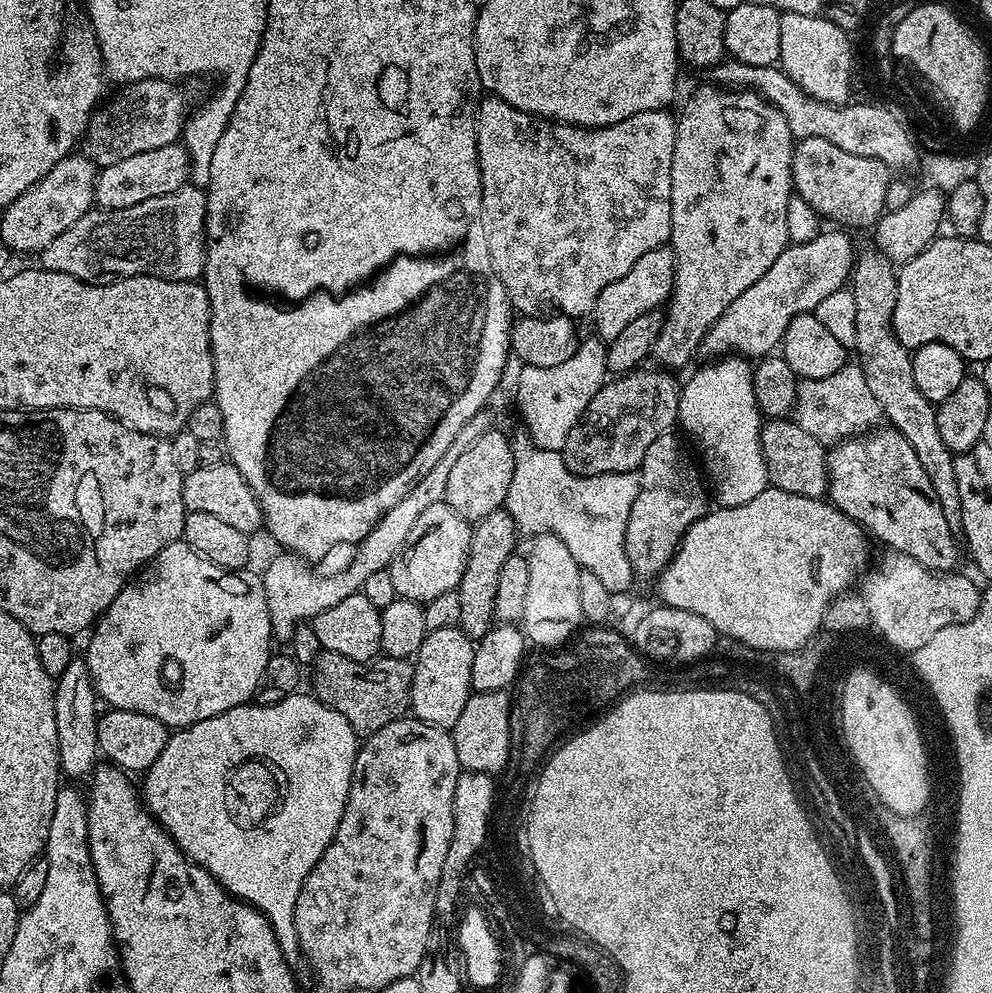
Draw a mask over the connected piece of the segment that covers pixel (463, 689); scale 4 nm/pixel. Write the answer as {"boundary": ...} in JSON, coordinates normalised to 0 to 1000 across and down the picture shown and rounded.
{"boundary":[[[462,630],[451,631],[432,636],[430,642],[417,662],[415,671],[415,694],[413,695],[413,717],[418,724],[428,725],[430,729],[440,729],[446,734],[455,734],[458,727],[462,727],[466,715],[470,715],[470,707],[475,703],[476,676],[478,675],[478,659],[480,649],[476,641],[470,639]]]}

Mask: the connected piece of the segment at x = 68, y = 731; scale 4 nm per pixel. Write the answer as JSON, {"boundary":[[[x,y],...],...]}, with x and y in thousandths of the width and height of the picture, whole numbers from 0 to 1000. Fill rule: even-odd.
{"boundary":[[[75,663],[67,672],[66,677],[55,686],[54,692],[56,695],[54,719],[58,731],[61,778],[66,782],[85,780],[88,782],[98,768],[97,761],[99,765],[99,739],[97,738],[99,702],[96,693],[93,692],[88,668],[84,664]]]}

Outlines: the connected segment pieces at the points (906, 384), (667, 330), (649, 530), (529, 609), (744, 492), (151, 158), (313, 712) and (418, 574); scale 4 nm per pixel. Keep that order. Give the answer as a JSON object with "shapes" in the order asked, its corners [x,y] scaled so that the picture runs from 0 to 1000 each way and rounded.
{"shapes":[[[[876,248],[862,259],[857,281],[857,292],[861,296],[861,354],[867,358],[865,366],[873,377],[877,397],[881,397],[894,426],[905,432],[917,449],[921,449],[921,457],[925,457],[925,465],[929,465],[929,473],[933,473],[942,489],[942,497],[946,497],[946,506],[950,506],[954,526],[964,534],[968,532],[966,481],[962,478],[964,459],[954,445],[950,445],[950,437],[946,437],[944,408],[929,398],[929,393],[925,393],[921,385],[919,354],[905,344],[899,331],[903,276],[901,266],[882,248]]],[[[714,83],[711,89],[706,89],[690,105],[690,110],[683,113],[681,122],[681,138],[679,139],[679,163],[675,171],[675,199],[677,203],[677,240],[675,249],[681,257],[681,287],[677,289],[677,297],[671,307],[671,317],[667,324],[667,332],[663,336],[663,344],[657,350],[657,359],[662,368],[673,373],[690,371],[698,363],[698,358],[707,353],[707,346],[712,340],[713,333],[729,313],[749,293],[755,292],[780,267],[781,261],[796,246],[792,232],[792,203],[800,196],[798,188],[798,151],[800,138],[792,119],[775,101],[770,100],[764,93],[757,91],[739,91],[721,84]]],[[[677,435],[659,441],[655,453],[651,453],[645,496],[639,504],[635,526],[631,526],[629,547],[633,565],[642,581],[664,581],[681,559],[681,553],[690,545],[692,534],[696,534],[700,526],[707,524],[716,515],[716,499],[712,494],[707,472],[703,464],[699,463],[694,460],[693,453]]],[[[544,538],[539,541],[540,544],[536,548],[536,553],[530,556],[530,561],[533,566],[533,585],[531,587],[531,597],[530,597],[530,608],[529,608],[529,616],[526,621],[526,635],[531,641],[533,646],[536,645],[540,649],[548,649],[549,654],[555,655],[574,645],[577,644],[579,637],[586,631],[587,625],[589,624],[588,616],[587,616],[587,607],[584,602],[584,578],[586,575],[586,571],[581,567],[581,563],[579,562],[579,558],[575,558],[575,554],[571,554],[571,546],[567,546],[567,542],[563,542],[561,540],[555,538]]],[[[745,356],[731,358],[714,366],[694,384],[689,384],[683,427],[702,442],[706,450],[705,462],[721,507],[728,512],[743,512],[764,502],[768,493],[776,490],[766,444],[768,416],[761,403],[759,368]]],[[[181,143],[159,147],[159,151],[147,151],[147,155],[123,159],[123,163],[115,163],[100,170],[97,178],[96,208],[101,211],[119,211],[127,207],[139,207],[139,203],[147,203],[151,199],[159,199],[163,195],[171,195],[185,188],[191,184],[193,172],[194,164],[190,152]]],[[[299,695],[275,709],[251,707],[244,711],[236,711],[224,719],[216,719],[216,723],[208,723],[204,727],[196,727],[192,731],[174,736],[170,740],[167,752],[163,754],[163,759],[159,759],[158,765],[155,766],[155,771],[151,771],[143,781],[145,813],[152,818],[158,828],[165,831],[173,847],[190,861],[190,865],[207,874],[233,902],[248,910],[254,910],[268,923],[280,945],[284,961],[291,969],[298,969],[298,966],[301,968],[304,963],[300,937],[296,933],[296,916],[300,900],[304,896],[304,888],[308,888],[313,876],[317,876],[317,872],[325,864],[325,860],[333,852],[341,836],[347,813],[351,810],[361,752],[361,739],[355,734],[353,727],[349,727],[349,723],[341,719],[341,715],[337,715],[332,709],[327,709],[319,704],[318,700],[307,697]]],[[[445,506],[432,510],[421,521],[417,534],[413,534],[413,542],[409,542],[409,550],[391,572],[393,582],[397,582],[400,601],[428,609],[442,602],[442,598],[460,595],[470,574],[470,562],[476,549],[476,534],[474,525],[463,520],[453,508]]]]}

